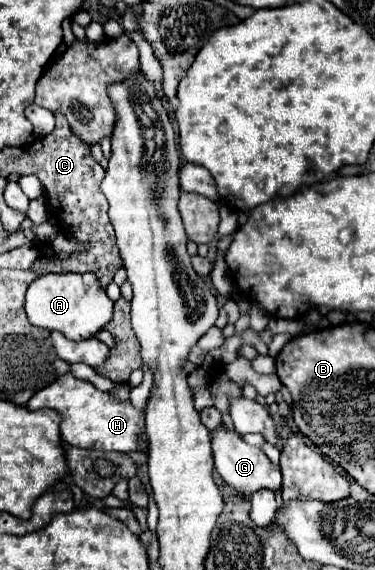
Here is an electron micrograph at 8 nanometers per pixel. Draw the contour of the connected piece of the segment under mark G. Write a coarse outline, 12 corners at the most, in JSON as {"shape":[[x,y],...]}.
{"shape":[[223,425],[215,469],[239,493],[281,489],[281,471]]}

